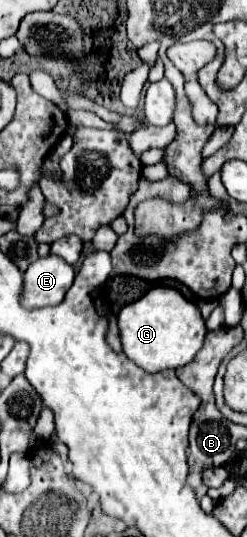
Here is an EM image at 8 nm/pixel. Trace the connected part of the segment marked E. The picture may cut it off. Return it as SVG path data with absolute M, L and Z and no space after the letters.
M55 255L37 259L25 271L23 305L25 307L57 305L71 287L73 277L75 271L65 259L59 259Z

